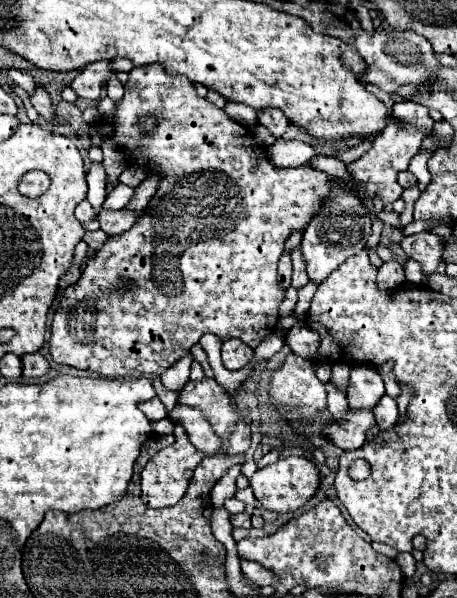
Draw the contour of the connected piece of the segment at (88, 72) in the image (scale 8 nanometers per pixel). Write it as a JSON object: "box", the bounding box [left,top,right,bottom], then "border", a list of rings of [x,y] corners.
{"box":[72,62,114,100],"border":[[[94,62],[88,68],[84,68],[72,82],[72,90],[86,100],[98,100],[102,84],[108,80],[108,76],[114,74],[110,70],[110,62]]]}

